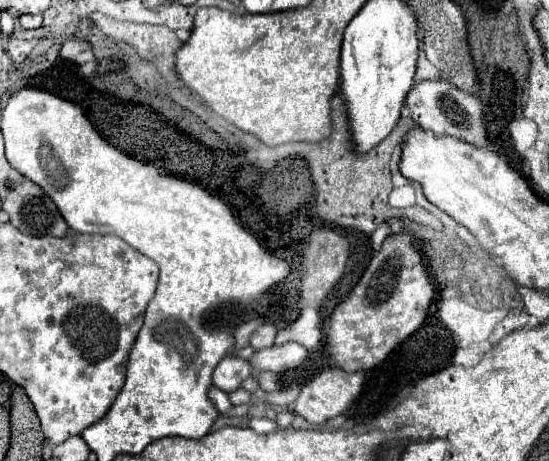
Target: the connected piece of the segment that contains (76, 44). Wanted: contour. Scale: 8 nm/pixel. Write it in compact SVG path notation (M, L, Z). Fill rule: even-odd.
M69 40L69 42L65 42L65 44L61 46L59 56L61 56L63 60L73 62L75 66L81 66L81 64L85 64L85 62L89 62L89 60L95 60L91 46L89 46L87 42L81 42L81 40Z

